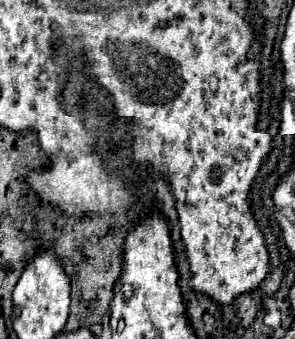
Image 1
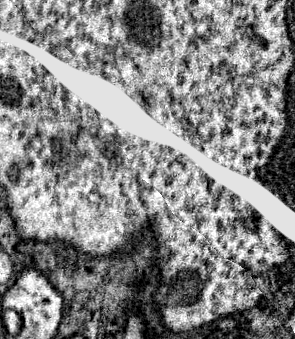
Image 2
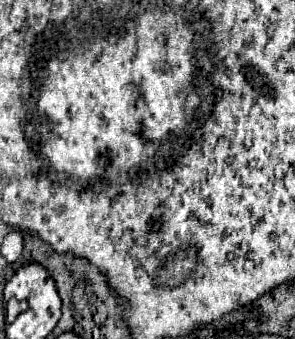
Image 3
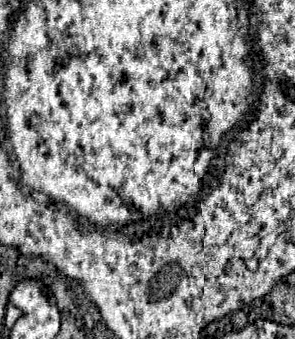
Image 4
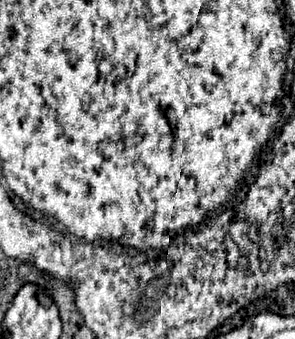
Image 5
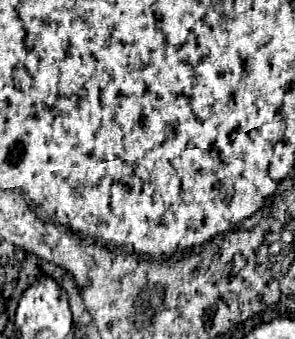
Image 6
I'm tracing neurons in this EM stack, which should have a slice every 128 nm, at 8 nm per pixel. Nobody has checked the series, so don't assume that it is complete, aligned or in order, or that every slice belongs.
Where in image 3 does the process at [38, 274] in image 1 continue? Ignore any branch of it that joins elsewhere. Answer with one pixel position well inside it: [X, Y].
[31, 284]

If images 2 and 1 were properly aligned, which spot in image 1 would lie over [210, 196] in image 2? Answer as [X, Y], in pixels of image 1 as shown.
[232, 208]

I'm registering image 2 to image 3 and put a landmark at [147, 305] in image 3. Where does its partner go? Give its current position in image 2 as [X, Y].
[149, 321]

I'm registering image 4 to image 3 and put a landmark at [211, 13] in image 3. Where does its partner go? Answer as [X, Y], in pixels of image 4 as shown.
[211, 7]

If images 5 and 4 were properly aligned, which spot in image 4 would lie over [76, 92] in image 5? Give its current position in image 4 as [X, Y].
[77, 91]

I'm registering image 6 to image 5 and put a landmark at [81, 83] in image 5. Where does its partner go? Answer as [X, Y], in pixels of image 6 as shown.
[73, 78]

